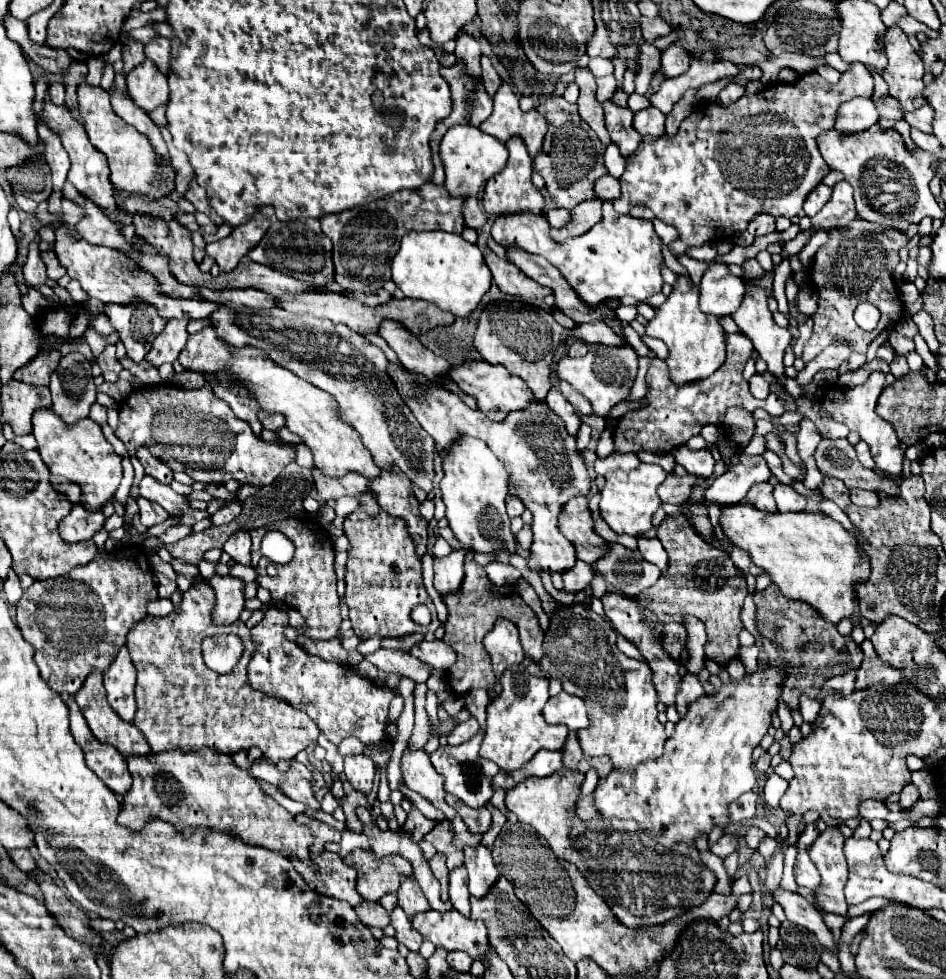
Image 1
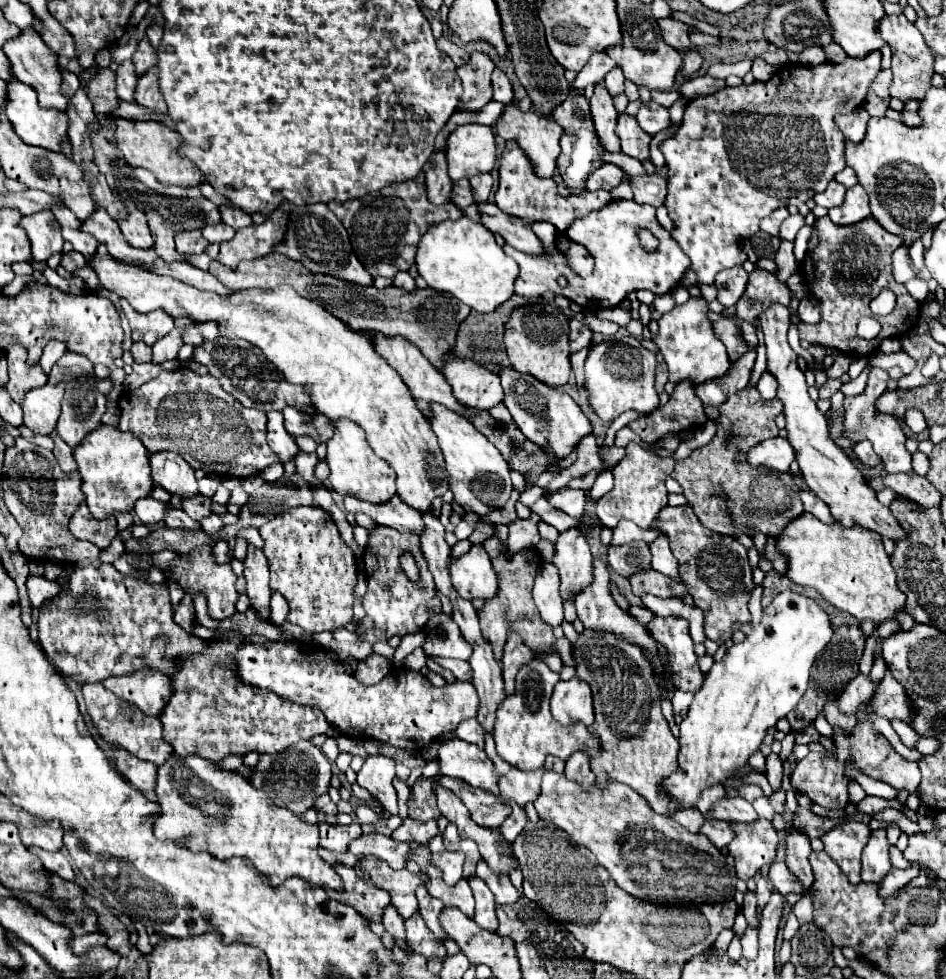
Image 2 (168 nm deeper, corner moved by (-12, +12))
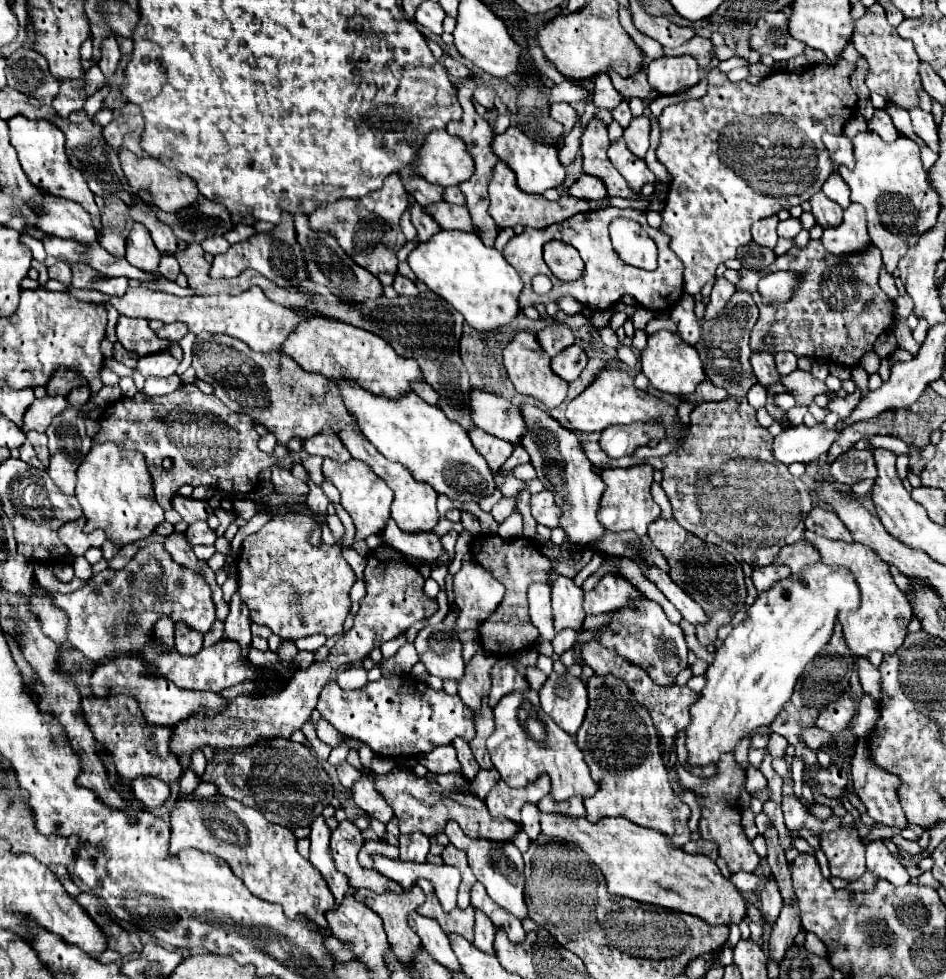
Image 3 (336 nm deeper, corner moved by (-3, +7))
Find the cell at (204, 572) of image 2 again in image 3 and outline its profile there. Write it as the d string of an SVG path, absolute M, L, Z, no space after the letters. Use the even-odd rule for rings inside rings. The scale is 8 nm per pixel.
M161 543L141 547L121 571L105 569L93 575L81 589L65 595L57 593L53 599L69 615L69 641L95 663L141 651L161 617L169 617L173 623L185 623L201 635L215 621L209 585L199 575L193 575L193 571L177 567ZM125 625L131 629L129 637L125 637Z

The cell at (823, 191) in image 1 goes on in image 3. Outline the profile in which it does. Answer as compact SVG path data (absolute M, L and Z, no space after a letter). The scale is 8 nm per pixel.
M823 191L815 193L809 199L809 203L811 203L811 213L813 213L817 225L821 225L823 229L841 225L841 221L843 221L843 209L837 203L833 203L831 199L827 199Z

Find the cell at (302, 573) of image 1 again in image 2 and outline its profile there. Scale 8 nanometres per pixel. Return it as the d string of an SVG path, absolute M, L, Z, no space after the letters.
M316 506L288 510L264 524L260 536L264 538L264 554L270 564L270 588L280 592L290 606L288 622L308 632L324 632L342 628L352 620L352 588L356 586L354 554L326 510Z

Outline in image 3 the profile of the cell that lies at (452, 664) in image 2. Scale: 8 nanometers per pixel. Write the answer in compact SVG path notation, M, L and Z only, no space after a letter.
M487 651L477 653L467 663L465 675L459 683L459 695L471 711L477 711L477 713L481 711L481 701L487 697L487 693L491 689L489 671L495 663L497 663L497 657L493 653L487 653Z

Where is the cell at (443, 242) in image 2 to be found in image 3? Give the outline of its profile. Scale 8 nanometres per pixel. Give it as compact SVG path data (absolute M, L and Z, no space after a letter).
M439 231L433 235L431 241L419 243L413 253L409 255L409 265L415 271L415 275L439 297L443 297L447 303L451 303L463 317L465 321L477 329L477 331L493 331L499 327L509 325L521 311L519 305L519 295L523 289L523 281L519 273L505 261L505 257L497 249L489 249L477 239L475 233L465 233L465 231Z

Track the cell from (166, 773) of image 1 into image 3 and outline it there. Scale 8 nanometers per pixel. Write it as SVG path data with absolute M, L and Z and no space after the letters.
M215 795L207 801L193 801L187 797L179 801L171 813L169 851L173 855L187 847L211 851L227 861L231 871L255 897L281 905L287 919L305 917L317 929L329 931L325 913L335 909L333 893L329 891L323 875L297 853L295 845L297 837L291 829L269 823L257 809L245 807L235 799Z

